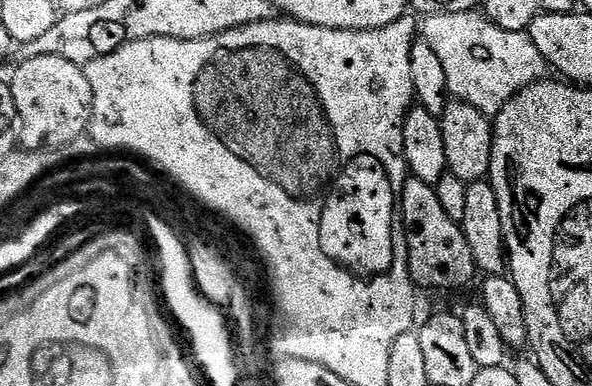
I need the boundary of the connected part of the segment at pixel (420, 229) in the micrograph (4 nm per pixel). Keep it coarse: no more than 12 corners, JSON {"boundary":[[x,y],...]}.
{"boundary":[[433,185],[401,195],[411,279],[463,289],[477,277],[463,226]]}

